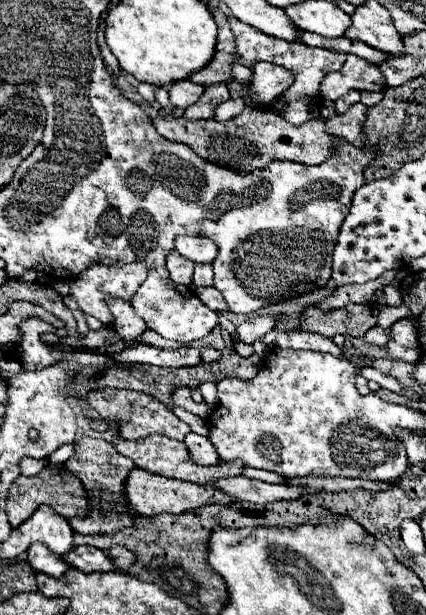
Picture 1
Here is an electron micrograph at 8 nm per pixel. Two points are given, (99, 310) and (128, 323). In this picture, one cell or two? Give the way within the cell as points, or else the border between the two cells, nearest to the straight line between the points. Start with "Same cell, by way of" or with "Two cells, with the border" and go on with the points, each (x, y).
Two cells, with the border (111, 328), (113, 323), (113, 317), (112, 312), (109, 310), (109, 307), (107, 305), (107, 300), (110, 298), (114, 298), (130, 301)

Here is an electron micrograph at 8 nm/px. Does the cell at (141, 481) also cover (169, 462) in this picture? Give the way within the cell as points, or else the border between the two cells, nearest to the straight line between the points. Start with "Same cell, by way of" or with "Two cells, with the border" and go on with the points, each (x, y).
Two cells, with the border (136, 467), (159, 476), (164, 476), (165, 478), (174, 478), (200, 485), (212, 485)

